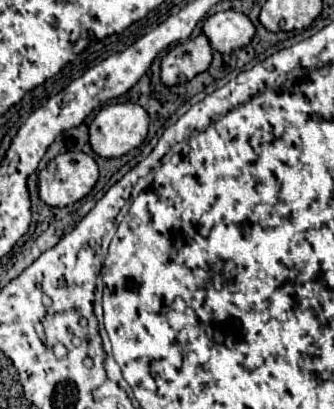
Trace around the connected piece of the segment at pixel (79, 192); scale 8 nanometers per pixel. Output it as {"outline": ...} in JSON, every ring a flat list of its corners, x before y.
{"outline":[[83,152,61,154,39,170,39,198,49,206,69,206,89,194,97,178,99,170,91,156]]}

